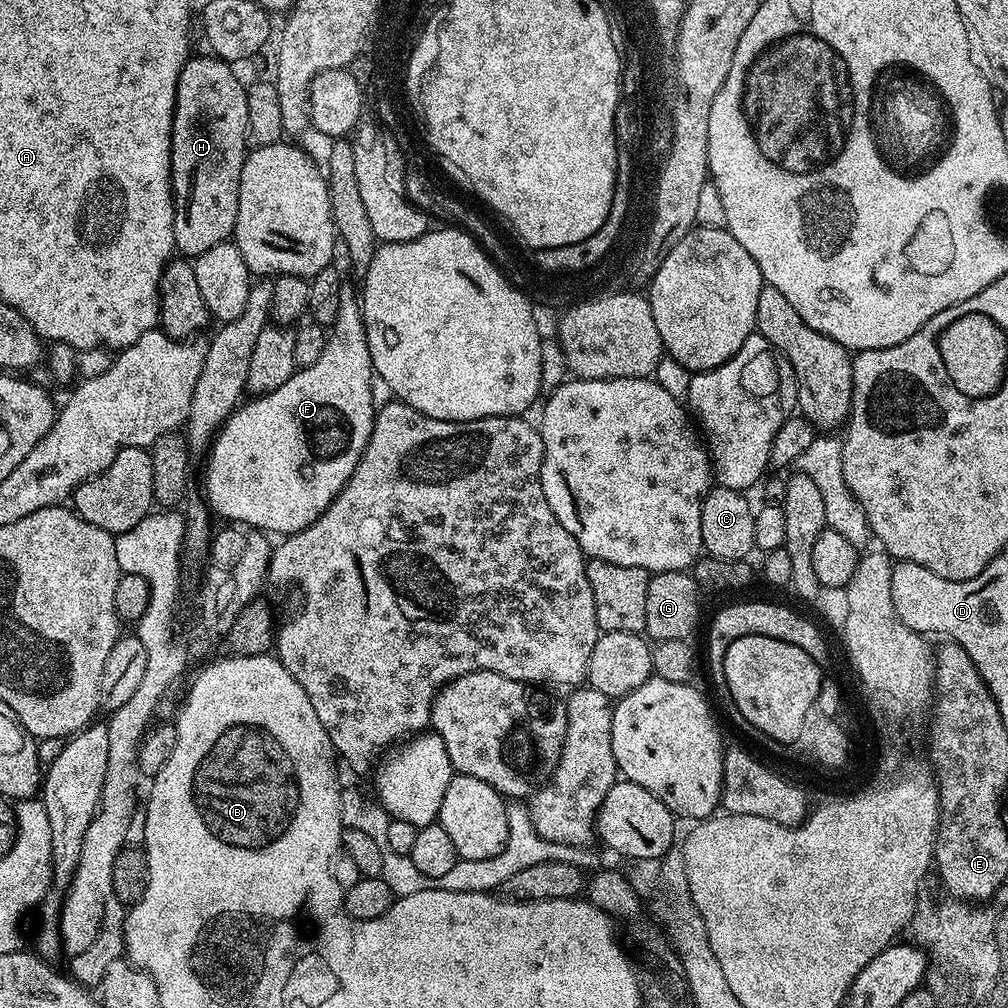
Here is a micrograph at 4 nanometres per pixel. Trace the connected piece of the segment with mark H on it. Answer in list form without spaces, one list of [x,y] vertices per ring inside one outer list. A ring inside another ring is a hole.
[[[211,54],[193,55],[184,64],[178,78],[176,109],[172,119],[172,191],[176,202],[174,242],[176,252],[184,258],[201,256],[210,246],[225,243],[236,231],[238,186],[248,143],[248,119],[245,81],[236,77],[231,63]]]

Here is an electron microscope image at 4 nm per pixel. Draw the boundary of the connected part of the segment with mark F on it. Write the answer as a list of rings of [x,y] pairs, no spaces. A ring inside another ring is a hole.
[[[348,282],[341,286],[338,310],[318,362],[297,370],[289,380],[282,382],[282,386],[278,386],[278,390],[257,395],[249,404],[241,403],[217,432],[206,454],[208,466],[204,486],[211,511],[225,516],[228,519],[225,521],[249,524],[249,529],[263,530],[268,534],[301,532],[327,510],[354,474],[370,442],[378,400],[372,397],[374,373],[370,346],[364,333],[362,300],[357,289],[355,292]]]

